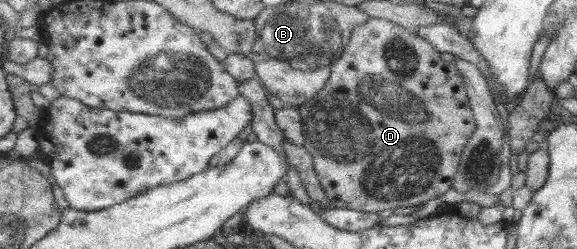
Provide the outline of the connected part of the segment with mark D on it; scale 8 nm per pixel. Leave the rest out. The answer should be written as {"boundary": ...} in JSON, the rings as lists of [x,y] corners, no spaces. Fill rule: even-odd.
{"boundary":[[[370,17],[369,22],[353,31],[348,46],[342,53],[342,57],[334,62],[331,68],[332,74],[327,85],[318,93],[317,97],[299,106],[298,110],[302,115],[304,133],[307,137],[305,146],[313,156],[321,187],[323,187],[327,197],[332,201],[333,207],[356,209],[364,212],[378,212],[397,207],[417,206],[417,203],[424,203],[429,201],[429,199],[437,197],[437,193],[442,194],[443,191],[447,191],[451,187],[452,177],[457,171],[462,149],[474,130],[474,119],[464,92],[464,81],[453,63],[443,63],[439,59],[439,53],[437,53],[434,46],[423,37],[415,35],[410,29],[388,21],[385,18]],[[377,103],[387,107],[387,109],[379,111]]]}

